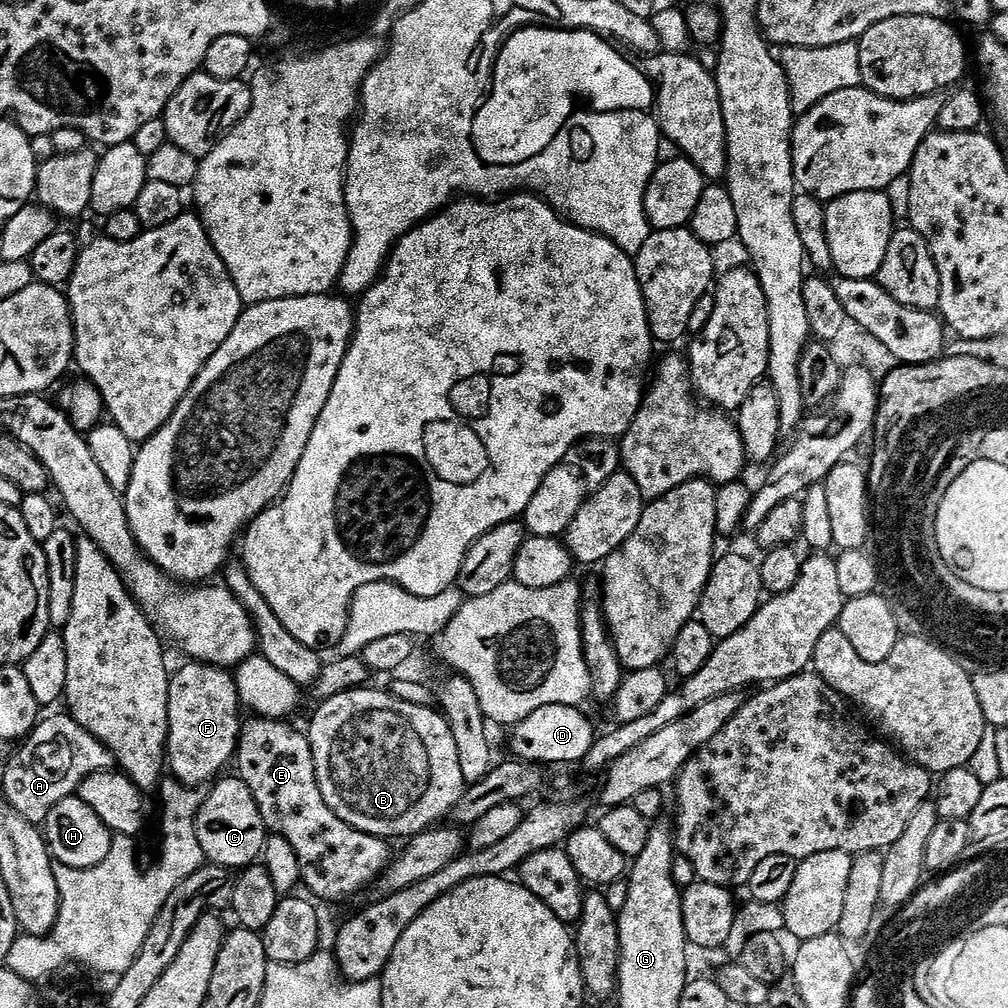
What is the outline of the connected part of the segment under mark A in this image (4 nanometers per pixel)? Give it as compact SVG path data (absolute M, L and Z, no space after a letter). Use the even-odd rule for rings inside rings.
M70 714L45 715L20 748L11 753L4 773L3 803L19 814L26 822L43 825L44 819L58 802L67 796L77 795L80 783L90 774L106 772L113 767L111 752L94 734L90 734Z

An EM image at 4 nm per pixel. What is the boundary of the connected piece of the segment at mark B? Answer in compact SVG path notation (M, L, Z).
M371 687L354 688L350 692L340 692L336 696L329 696L323 701L324 704L317 710L312 718L312 725L306 728L306 735L316 763L316 777L318 786L322 790L322 798L326 798L326 806L334 810L342 822L346 822L352 828L365 832L367 836L378 836L381 838L393 838L392 836L419 837L421 832L429 831L433 826L439 825L443 816L447 817L456 804L461 803L466 796L466 785L462 778L462 766L458 758L458 746L454 742L452 729L448 727L447 719L439 711L431 707L411 705L410 702L400 701L391 695L388 690L382 692L371 692Z

